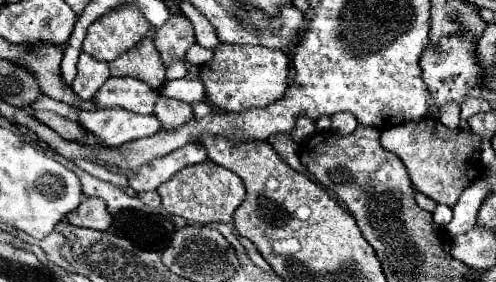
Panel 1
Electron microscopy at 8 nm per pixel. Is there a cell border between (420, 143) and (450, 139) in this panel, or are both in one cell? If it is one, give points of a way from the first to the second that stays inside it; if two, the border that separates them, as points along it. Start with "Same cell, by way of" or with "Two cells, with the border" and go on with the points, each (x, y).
Same cell, by way of (439, 146)

